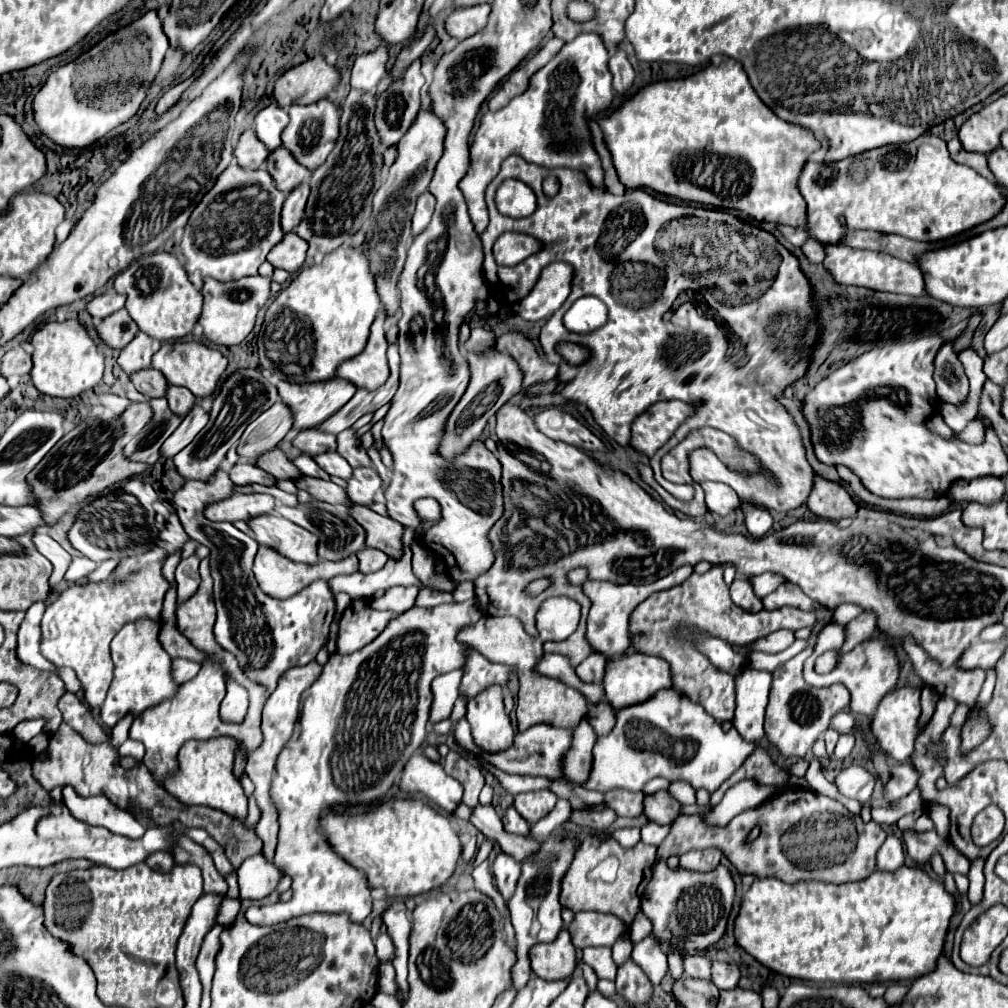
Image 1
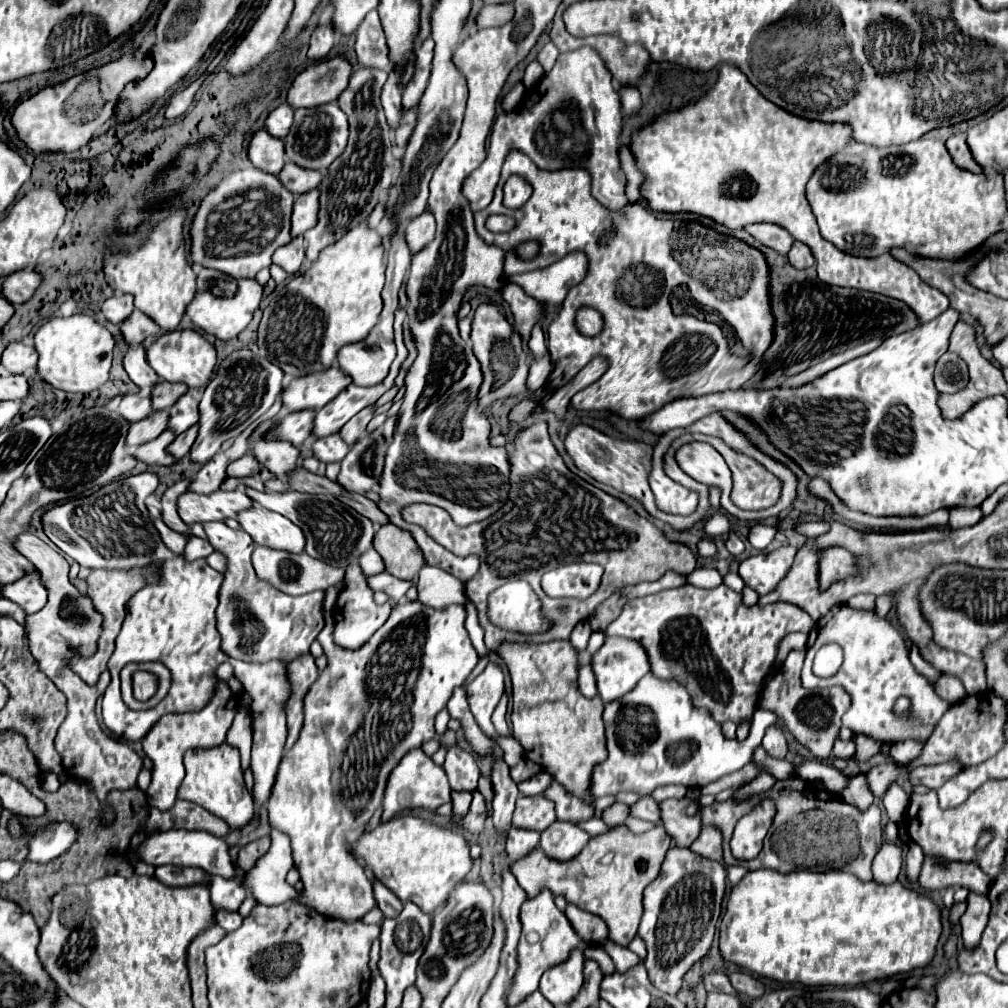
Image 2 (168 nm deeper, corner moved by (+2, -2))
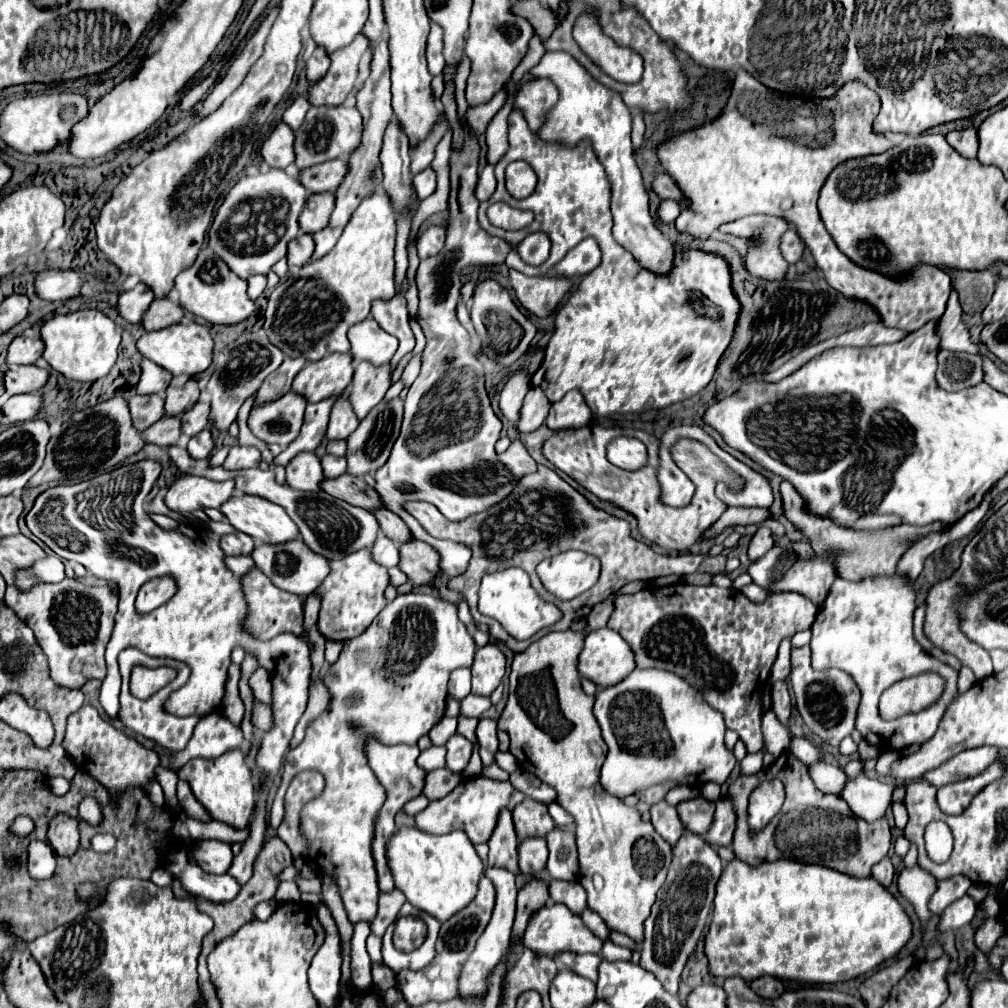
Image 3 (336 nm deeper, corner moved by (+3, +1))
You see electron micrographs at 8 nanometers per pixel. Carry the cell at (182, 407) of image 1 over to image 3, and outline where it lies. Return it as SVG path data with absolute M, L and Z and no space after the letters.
M197 402L193 408L189 408L181 420L183 420L183 434L181 434L176 445L181 446L181 448L187 447L187 443L191 436L197 436L197 432L209 428L209 404L205 402Z

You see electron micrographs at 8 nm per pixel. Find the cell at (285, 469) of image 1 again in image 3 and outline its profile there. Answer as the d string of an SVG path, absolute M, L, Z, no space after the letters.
M343 474L339 478L327 478L321 488L327 494L331 494L335 498L341 498L341 500L349 502L351 506L357 506L357 508L363 508L363 510L375 512L377 508L383 508L383 502L379 500L381 496L377 496L377 490L371 488L359 476Z

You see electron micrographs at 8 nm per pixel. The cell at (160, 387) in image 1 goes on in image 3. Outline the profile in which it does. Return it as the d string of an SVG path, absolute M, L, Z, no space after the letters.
M189 378L183 386L167 388L167 398L165 398L165 412L167 416L181 416L185 414L195 402L199 400L199 386L197 380Z

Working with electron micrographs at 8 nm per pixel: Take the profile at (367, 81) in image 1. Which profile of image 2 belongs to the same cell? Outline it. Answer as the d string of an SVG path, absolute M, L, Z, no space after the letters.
M370 11L356 31L356 59L370 69L388 69L388 43L378 19L378 11Z

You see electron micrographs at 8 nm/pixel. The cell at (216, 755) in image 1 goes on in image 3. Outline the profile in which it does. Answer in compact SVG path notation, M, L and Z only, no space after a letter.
M241 750L225 752L225 756L219 756L215 760L205 760L205 758L189 760L177 774L181 780L189 782L193 794L207 808L213 820L229 824L237 830L249 826L249 818L255 808L255 782Z

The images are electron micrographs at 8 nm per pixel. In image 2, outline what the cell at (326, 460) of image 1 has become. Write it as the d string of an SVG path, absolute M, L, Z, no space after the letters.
M328 435L324 439L316 439L312 451L318 461L328 465L328 463L340 463L350 451L350 447L338 435Z

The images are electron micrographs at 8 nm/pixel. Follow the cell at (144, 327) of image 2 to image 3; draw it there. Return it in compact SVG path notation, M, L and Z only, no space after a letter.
M169 298L153 300L151 308L145 314L143 328L145 330L161 330L167 328L169 324L181 322L185 318L185 310L179 304L173 304Z

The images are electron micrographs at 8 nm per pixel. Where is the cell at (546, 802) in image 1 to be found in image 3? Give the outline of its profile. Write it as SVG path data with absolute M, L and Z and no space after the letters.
M529 798L517 804L517 808L513 810L513 822L519 840L547 838L547 834L555 828L555 822L549 816L547 806Z

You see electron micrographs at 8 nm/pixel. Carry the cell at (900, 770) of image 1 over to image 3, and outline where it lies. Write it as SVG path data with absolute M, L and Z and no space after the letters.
M971 748L953 756L939 768L929 770L923 778L933 786L941 788L945 784L959 782L985 772L985 768L989 768L989 764L993 764L995 758L997 758L997 748Z

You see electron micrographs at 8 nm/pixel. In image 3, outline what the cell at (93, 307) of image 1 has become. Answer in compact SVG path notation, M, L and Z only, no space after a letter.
M137 284L133 290L127 290L119 296L117 310L125 320L129 320L133 324L139 324L153 300L155 300L153 290L145 288L145 284Z

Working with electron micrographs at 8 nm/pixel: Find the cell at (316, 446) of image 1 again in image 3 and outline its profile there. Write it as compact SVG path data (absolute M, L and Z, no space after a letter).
M289 390L273 402L255 406L249 414L247 424L259 440L285 448L301 430L305 406L307 400L301 394Z

